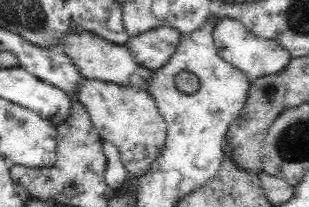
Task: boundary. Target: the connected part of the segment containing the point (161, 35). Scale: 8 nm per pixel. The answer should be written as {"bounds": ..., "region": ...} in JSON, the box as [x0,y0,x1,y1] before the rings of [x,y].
{"bounds":[125,26,181,71],"region":[[[160,26],[131,37],[125,45],[136,63],[156,71],[167,64],[171,55],[175,54],[180,40],[181,34],[177,29],[171,26]]]}

